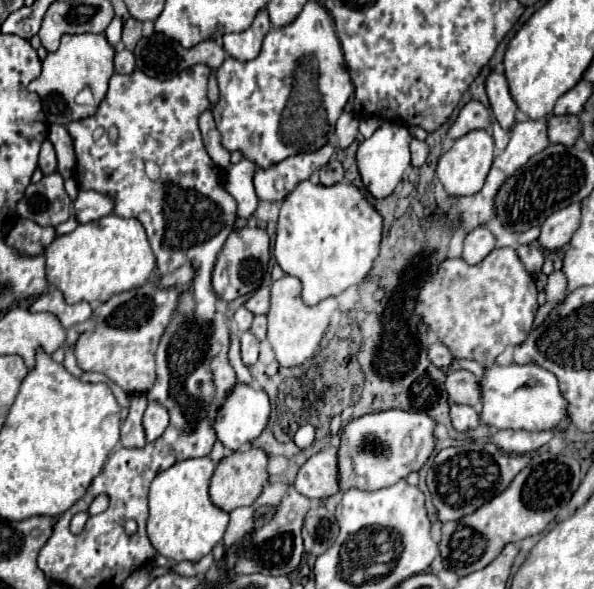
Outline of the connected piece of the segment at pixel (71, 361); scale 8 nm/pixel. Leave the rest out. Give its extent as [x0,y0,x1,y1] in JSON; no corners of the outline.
[64,343,84,377]

